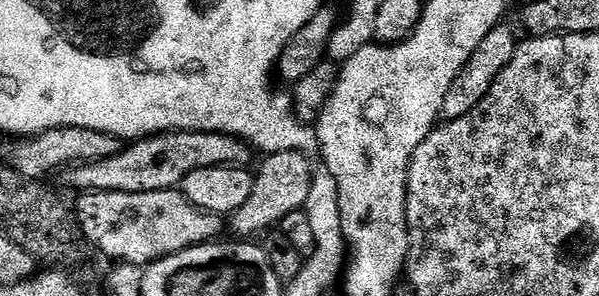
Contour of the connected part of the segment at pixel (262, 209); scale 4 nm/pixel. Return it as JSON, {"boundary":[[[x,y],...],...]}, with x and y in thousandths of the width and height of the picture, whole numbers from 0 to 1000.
{"boundary":[[[479,507],[439,537],[434,578],[429,571],[424,588],[424,649],[417,649],[417,676],[411,676],[411,689],[404,689],[404,703],[386,726],[384,777],[394,787],[389,794],[407,811],[427,797],[421,791],[439,794],[466,767],[467,747],[484,730],[484,716],[513,699],[524,584],[524,561],[514,551],[514,530],[513,517],[499,507]]]}

